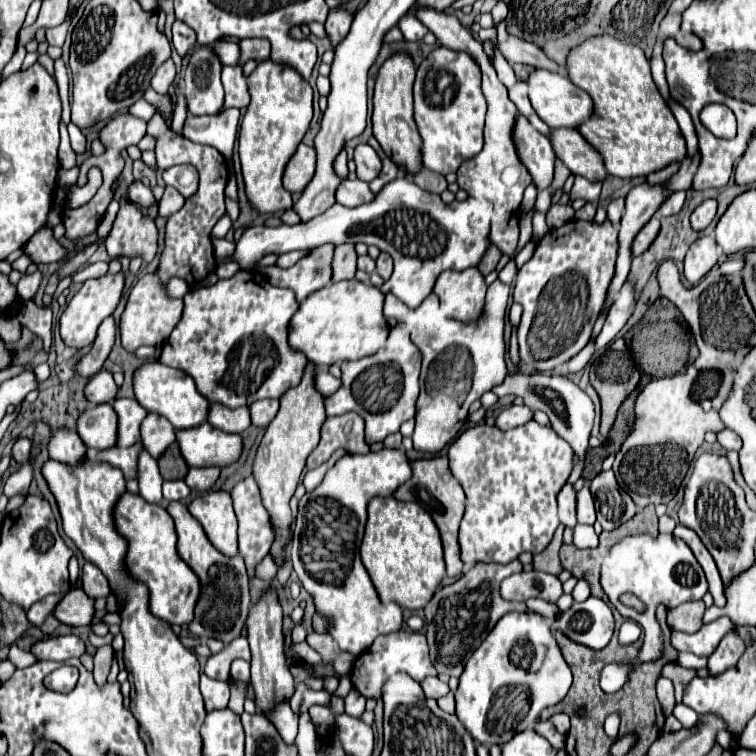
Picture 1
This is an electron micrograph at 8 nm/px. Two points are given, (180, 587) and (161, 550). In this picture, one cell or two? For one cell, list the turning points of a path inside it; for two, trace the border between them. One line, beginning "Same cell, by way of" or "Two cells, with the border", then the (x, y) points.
Same cell, by way of (165, 570)

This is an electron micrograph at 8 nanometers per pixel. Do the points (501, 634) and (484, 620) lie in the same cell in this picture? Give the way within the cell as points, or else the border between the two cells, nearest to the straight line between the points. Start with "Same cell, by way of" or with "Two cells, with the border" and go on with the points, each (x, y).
Two cells, with the border (469, 659), (503, 616), (506, 616), (509, 612), (519, 611), (523, 613), (528, 611)

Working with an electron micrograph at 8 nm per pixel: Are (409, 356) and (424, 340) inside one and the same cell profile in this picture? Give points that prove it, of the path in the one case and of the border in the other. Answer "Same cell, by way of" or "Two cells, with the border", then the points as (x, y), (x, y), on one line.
Two cells, with the border (397, 322), (402, 322), (408, 326), (411, 340), (417, 346), (422, 356), (421, 373), (419, 376), (420, 394), (416, 401), (414, 418)

